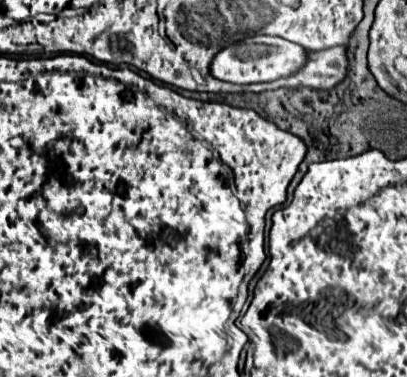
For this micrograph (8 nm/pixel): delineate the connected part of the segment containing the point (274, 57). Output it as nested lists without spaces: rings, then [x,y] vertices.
[[[253,35],[239,43],[227,45],[221,49],[211,65],[209,71],[219,81],[229,83],[261,83],[261,81],[275,81],[279,77],[293,75],[299,67],[303,67],[307,61],[307,51],[301,49],[301,45],[291,43],[281,37],[269,37],[269,35]]]

